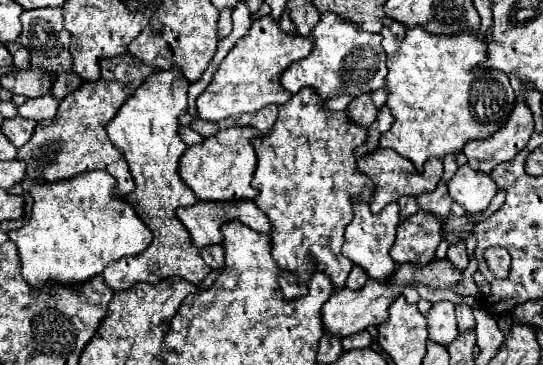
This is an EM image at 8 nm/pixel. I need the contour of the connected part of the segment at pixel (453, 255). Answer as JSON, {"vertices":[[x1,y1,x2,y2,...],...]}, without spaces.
{"vertices":[[460,241,458,245,452,245,450,249,448,249,448,261,452,263,452,265,458,265,458,269,466,269,466,265,468,265,468,255,466,255,466,245,464,245,464,241]]}

